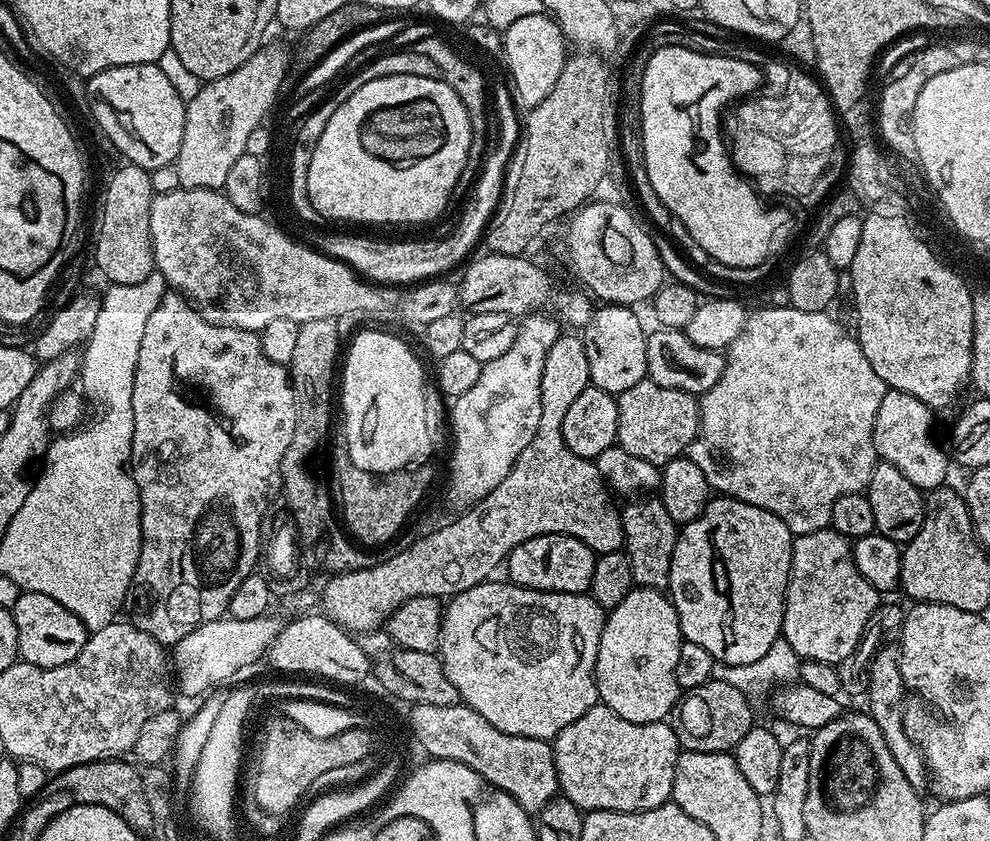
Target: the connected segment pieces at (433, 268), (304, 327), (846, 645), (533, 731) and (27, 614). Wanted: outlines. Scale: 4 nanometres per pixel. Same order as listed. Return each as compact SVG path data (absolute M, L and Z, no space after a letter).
M505 82L494 88L494 116L500 119L500 137L495 137L494 147L489 151L480 178L476 182L476 189L468 203L459 213L458 223L460 236L448 232L448 244L429 244L426 238L419 240L375 240L372 236L351 236L348 232L328 232L314 241L314 248L335 260L347 264L359 277L378 285L397 286L396 284L415 285L417 282L427 281L429 278L448 274L448 271L475 246L481 243L488 227L488 221L500 205L500 197L504 195L504 173L512 160L512 151L520 141L522 131L521 117L516 117L518 107L513 99L513 85Z
M330 318L315 319L300 325L298 342L296 343L294 358L290 365L292 389L296 392L296 425L294 426L294 438L290 438L290 446L286 446L286 454L280 463L280 482L282 485L282 496L284 492L285 500L283 503L292 516L292 522L300 545L303 567L305 564L308 568L317 568L320 572L328 572L327 574L357 572L363 568L372 568L378 563L377 557L367 556L366 553L359 552L359 550L364 550L357 547L346 535L345 529L338 523L338 516L334 511L334 500L330 495L330 488L327 488L308 466L308 460L313 452L319 450L320 443L323 442L324 435L327 434L328 427L332 424L332 404L334 408L334 384L332 388L332 379L335 376L337 379L338 361L342 356L339 326L341 325L336 320L331 320Z
M825 530L795 537L792 542L792 573L788 579L788 593L784 596L784 626L782 637L794 648L801 661L813 660L839 666L843 660L857 655L856 647L865 639L868 624L882 603L877 592L858 572L852 557L853 541L841 532Z
M485 582L474 586L465 592L459 592L457 596L451 597L443 609L441 618L440 644L438 657L444 666L444 673L454 683L460 694L460 699L468 707L473 708L490 726L498 726L506 734L525 736L526 738L538 738L539 740L553 741L570 722L575 722L586 714L598 703L600 695L596 685L596 659L598 658L598 642L602 638L602 626L604 625L605 609L601 608L591 594L582 592L543 592L542 590L530 590L511 582L504 584L492 584Z
M21 591L12 603L14 626L18 628L19 659L26 664L39 668L66 666L78 658L82 646L86 646L90 635L89 629L62 602L54 602L54 598L46 598L46 594Z

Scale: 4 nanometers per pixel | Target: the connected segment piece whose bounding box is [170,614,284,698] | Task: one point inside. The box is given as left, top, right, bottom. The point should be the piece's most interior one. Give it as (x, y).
(209, 655)

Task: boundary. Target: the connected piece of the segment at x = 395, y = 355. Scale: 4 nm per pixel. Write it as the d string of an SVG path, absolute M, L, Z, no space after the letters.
M360 332L349 348L347 345L342 360L342 380L343 376L344 385L338 388L338 404L344 407L347 463L382 477L407 469L428 436L424 368L411 346L388 332Z

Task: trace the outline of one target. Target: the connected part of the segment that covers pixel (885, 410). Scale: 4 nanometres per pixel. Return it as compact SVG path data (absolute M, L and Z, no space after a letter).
M889 391L882 398L882 406L878 406L878 414L874 418L872 441L876 447L876 455L890 466L898 466L914 486L921 490L941 487L948 476L950 456L943 447L936 445L932 437L933 409L928 408L918 398L910 394Z

